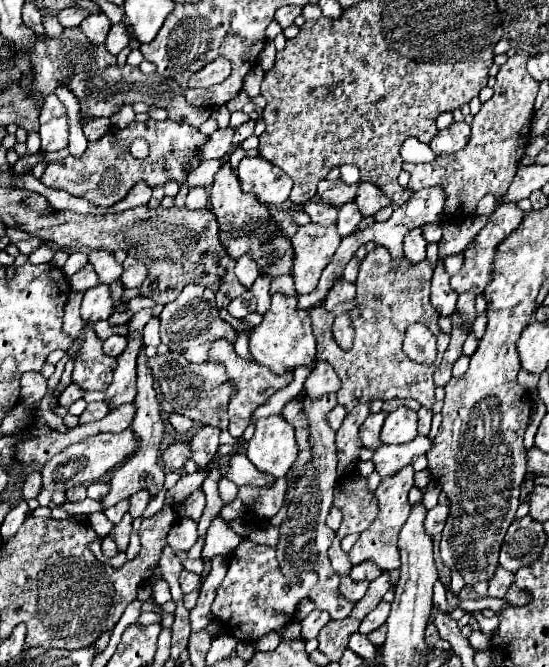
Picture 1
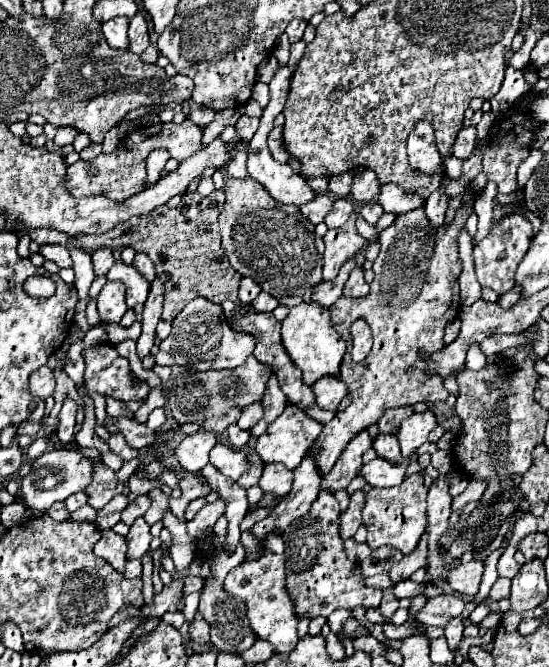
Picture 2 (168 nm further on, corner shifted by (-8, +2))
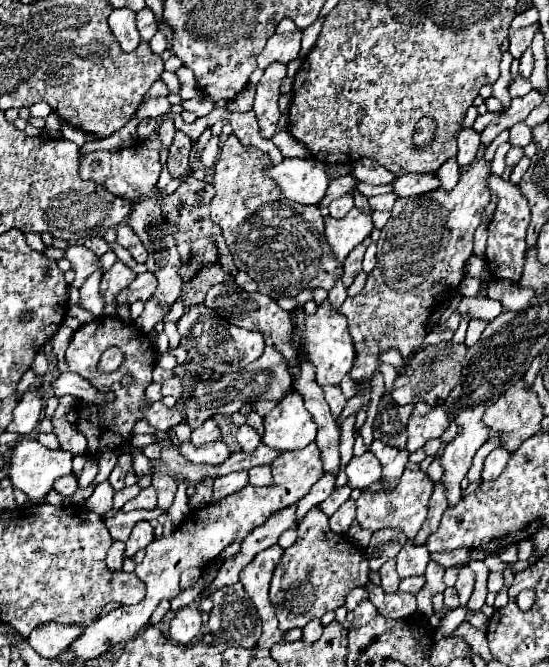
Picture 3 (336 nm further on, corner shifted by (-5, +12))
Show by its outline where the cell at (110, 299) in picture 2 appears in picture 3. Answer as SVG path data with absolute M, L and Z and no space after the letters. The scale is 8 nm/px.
M117 260L111 270L107 270L101 278L101 296L105 300L105 308L103 314L105 316L113 316L113 298L117 298L117 294L127 288L131 284L131 280L135 278L135 272L131 268L127 268L121 260Z

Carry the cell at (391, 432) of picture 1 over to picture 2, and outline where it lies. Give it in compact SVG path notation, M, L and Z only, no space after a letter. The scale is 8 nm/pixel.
M422 412L422 414L412 414L400 424L398 430L398 440L402 448L402 456L410 458L426 440L428 434L436 428L436 416L432 412Z

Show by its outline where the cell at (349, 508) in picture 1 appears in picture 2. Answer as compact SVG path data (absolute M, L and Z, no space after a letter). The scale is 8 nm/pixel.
M358 490L356 494L350 496L348 510L340 514L340 536L344 540L352 538L358 526L362 526L362 506L364 506L364 492Z

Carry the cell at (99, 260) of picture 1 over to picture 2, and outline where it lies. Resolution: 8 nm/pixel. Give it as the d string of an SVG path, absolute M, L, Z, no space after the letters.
M116 262L106 276L108 280L120 280L126 284L128 308L146 302L150 292L150 282L146 282L146 278L142 278L142 274L138 274L138 270L134 270L132 266L126 266L124 262Z

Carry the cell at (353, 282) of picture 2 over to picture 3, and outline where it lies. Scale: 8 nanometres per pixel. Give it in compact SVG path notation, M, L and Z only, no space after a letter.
M359 244L349 256L347 260L343 262L343 284L345 286L351 286L351 282L355 280L355 276L361 272L361 260L363 260L363 254L365 254L365 246Z

